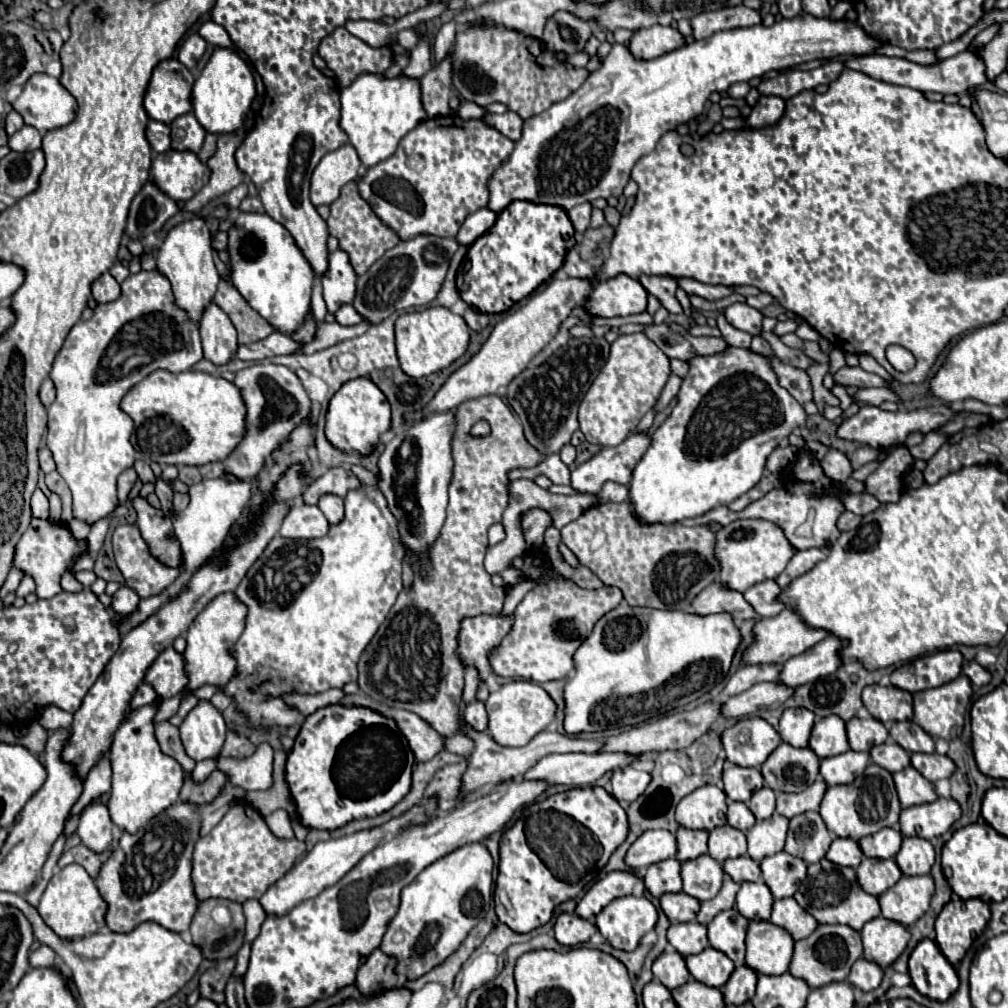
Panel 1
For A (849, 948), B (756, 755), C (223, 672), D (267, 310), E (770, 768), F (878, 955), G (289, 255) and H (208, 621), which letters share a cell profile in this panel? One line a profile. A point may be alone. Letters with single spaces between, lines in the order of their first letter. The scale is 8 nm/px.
A
B
C H
D G
E
F

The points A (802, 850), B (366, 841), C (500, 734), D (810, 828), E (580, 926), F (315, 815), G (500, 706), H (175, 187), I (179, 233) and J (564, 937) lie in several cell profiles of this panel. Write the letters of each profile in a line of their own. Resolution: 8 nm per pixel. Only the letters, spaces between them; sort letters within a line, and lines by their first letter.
A D
B
C G
E J
F
H
I

